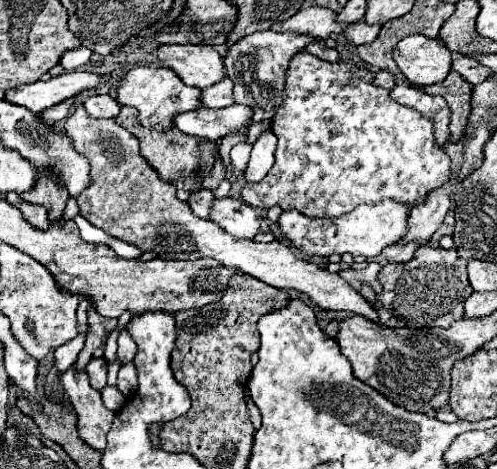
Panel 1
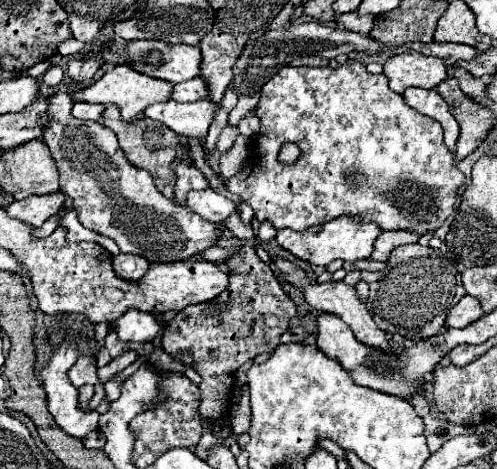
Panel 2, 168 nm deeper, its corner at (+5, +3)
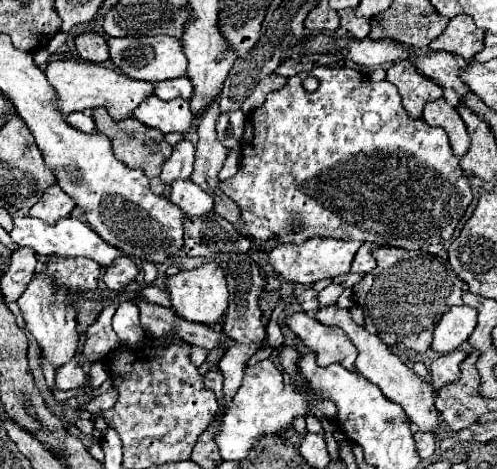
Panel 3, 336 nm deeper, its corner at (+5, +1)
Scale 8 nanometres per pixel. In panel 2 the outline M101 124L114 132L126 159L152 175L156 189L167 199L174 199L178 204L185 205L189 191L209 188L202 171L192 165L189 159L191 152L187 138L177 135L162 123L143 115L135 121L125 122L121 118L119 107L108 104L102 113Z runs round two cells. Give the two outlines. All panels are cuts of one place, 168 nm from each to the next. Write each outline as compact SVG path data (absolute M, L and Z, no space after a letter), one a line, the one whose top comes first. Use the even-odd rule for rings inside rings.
M105 105L102 113L101 124L111 129L118 138L118 142L126 159L132 165L144 169L152 175L156 189L167 199L174 199L174 182L171 164L175 159L189 159L191 155L187 138L177 135L162 123L154 121L143 115L132 122L125 122L121 118L120 109L117 105Z
M175 159L171 167L173 175L176 176L173 191L174 200L178 204L185 205L189 191L209 188L206 177L204 177L202 171L192 165L190 159Z

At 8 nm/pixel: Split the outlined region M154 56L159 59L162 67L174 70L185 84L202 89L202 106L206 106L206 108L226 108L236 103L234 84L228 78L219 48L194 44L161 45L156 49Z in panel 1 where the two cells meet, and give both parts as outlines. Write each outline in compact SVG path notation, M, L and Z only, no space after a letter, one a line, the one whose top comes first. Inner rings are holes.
M161 45L154 56L159 59L162 67L174 70L189 86L205 89L228 77L221 50L213 46Z
M228 77L217 85L202 89L202 106L206 108L226 108L236 103L234 99L234 84Z

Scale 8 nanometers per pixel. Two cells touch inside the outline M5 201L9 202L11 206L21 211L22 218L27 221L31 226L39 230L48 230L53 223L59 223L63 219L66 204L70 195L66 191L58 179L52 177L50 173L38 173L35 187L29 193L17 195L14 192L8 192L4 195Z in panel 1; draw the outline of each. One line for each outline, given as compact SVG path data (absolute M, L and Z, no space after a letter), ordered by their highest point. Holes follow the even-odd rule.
M38 173L35 187L29 193L20 195L22 200L34 205L44 206L48 211L50 225L63 219L66 204L70 195L58 179L50 173Z
M8 192L4 197L6 202L9 202L11 206L21 211L22 218L31 226L34 226L39 230L48 230L50 228L48 211L44 206L25 202L25 200L20 198L20 195L17 195L17 193L14 192Z

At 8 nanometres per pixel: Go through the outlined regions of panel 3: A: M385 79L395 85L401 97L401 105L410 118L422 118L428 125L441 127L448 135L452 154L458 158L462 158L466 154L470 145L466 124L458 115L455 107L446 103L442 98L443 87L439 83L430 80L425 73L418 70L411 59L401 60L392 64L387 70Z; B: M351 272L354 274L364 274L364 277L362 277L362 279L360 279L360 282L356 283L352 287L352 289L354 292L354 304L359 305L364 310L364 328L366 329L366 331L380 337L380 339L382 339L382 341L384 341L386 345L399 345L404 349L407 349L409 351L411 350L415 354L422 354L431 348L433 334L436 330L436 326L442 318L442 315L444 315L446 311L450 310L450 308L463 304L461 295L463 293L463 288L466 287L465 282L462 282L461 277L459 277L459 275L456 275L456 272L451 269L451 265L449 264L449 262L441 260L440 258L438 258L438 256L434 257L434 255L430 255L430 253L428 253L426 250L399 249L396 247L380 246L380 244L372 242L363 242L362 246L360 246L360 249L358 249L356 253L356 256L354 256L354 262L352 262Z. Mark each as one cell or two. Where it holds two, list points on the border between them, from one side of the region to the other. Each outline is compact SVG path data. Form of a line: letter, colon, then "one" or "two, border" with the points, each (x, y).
A: two, border (441, 98), (430, 100), (423, 107), (422, 117)
B: two, border (381, 246), (371, 253), (376, 263), (375, 266), (364, 274)

